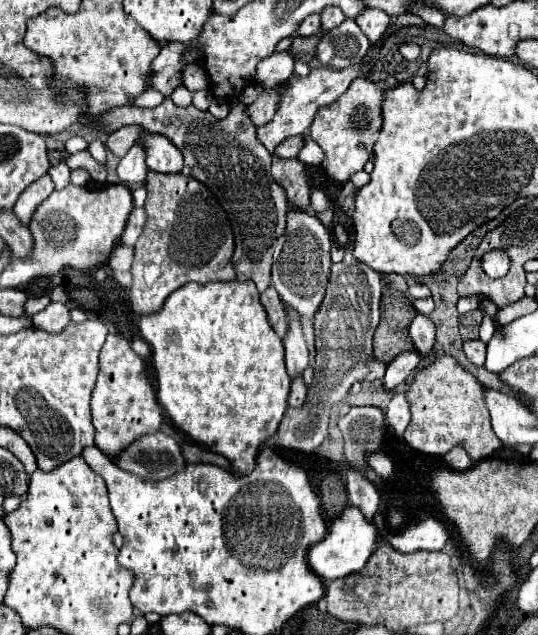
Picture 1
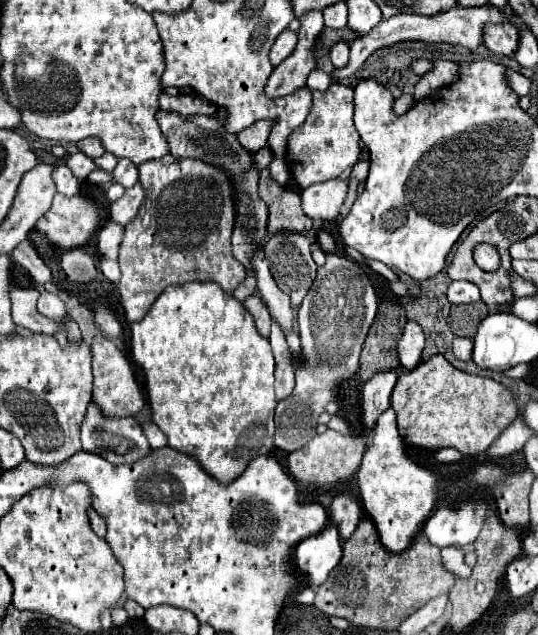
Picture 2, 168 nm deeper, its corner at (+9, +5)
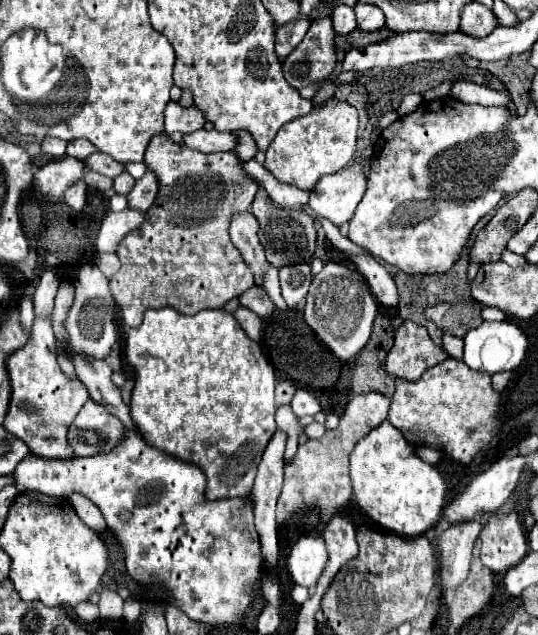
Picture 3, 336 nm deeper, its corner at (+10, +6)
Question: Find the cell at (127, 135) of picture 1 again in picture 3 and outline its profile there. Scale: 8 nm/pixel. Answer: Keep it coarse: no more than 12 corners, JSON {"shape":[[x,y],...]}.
{"shape":[[84,138],[68,142],[66,154],[84,160],[96,146]]}

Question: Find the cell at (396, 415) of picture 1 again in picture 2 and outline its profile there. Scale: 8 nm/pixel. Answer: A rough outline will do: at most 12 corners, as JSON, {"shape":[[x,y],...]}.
{"shape":[[381,413],[357,485],[381,543],[405,551],[435,509],[431,471]]}

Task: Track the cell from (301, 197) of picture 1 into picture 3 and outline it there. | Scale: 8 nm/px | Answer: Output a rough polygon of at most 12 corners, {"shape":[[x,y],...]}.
{"shape":[[260,186],[252,214],[272,266],[310,262],[314,218],[276,208]]}

